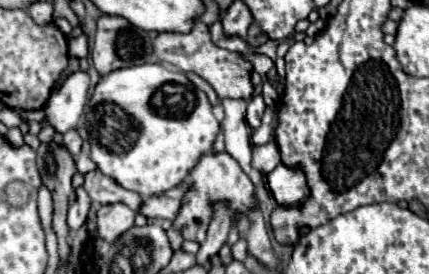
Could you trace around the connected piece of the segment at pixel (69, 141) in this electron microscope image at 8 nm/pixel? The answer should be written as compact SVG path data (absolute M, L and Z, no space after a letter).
M72 129L72 131L68 131L66 135L64 135L64 147L72 153L72 155L78 155L80 153L80 147L82 147L82 139L80 139L80 135Z

